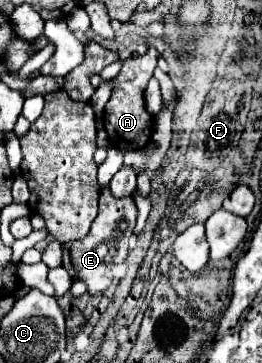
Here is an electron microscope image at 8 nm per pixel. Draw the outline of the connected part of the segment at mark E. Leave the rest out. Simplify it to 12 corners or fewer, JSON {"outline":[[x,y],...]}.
{"outline":[[106,185],[84,239],[62,245],[62,267],[90,295],[112,283],[136,227],[132,197]]}

